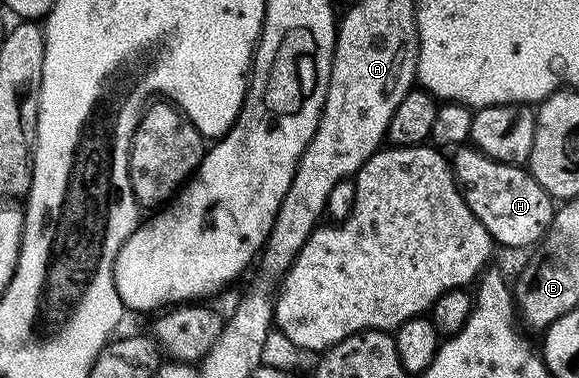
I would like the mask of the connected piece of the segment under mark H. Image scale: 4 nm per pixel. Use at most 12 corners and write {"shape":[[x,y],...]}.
{"shape":[[473,148],[454,180],[491,239],[541,243],[555,203],[529,169]]}

